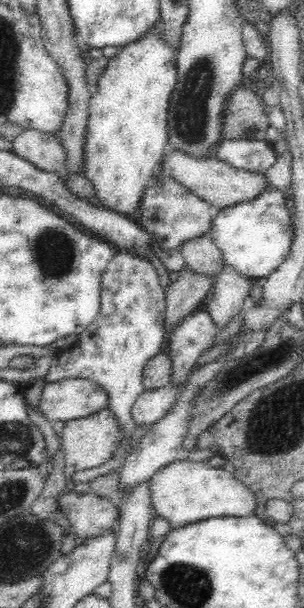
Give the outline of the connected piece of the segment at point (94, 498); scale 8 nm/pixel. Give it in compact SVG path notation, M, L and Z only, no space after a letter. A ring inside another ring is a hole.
M69 490L56 500L56 514L65 515L68 527L78 538L96 537L119 525L119 507L114 499L101 498L90 491L78 493Z

